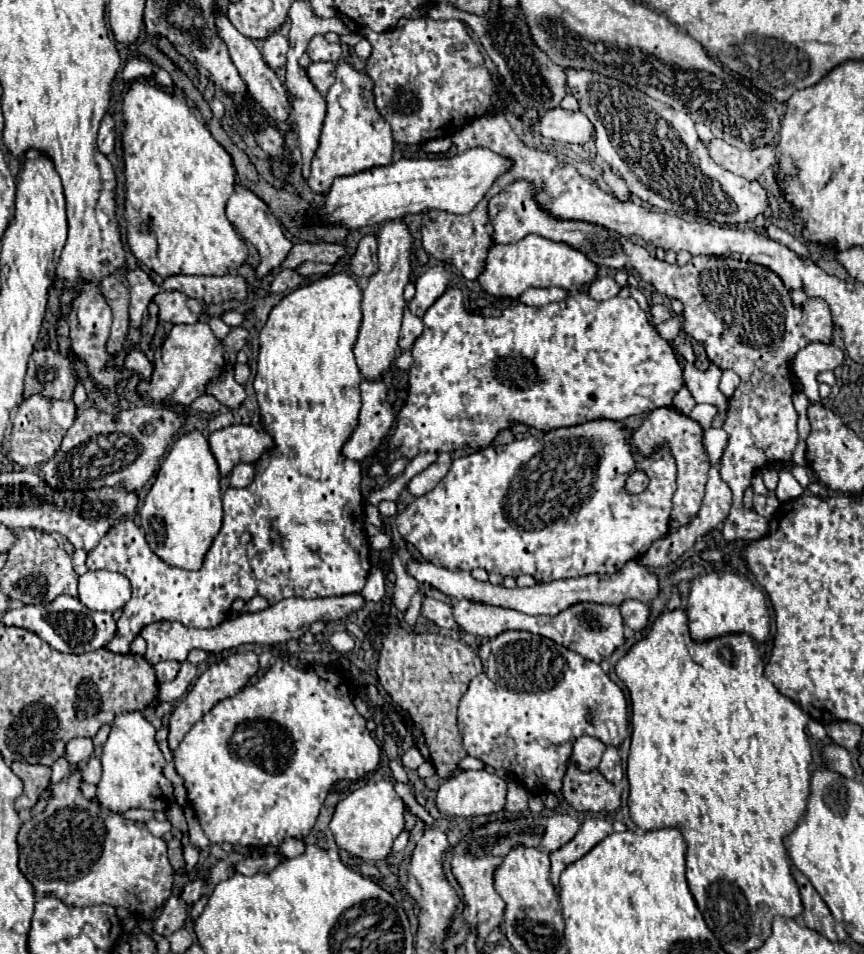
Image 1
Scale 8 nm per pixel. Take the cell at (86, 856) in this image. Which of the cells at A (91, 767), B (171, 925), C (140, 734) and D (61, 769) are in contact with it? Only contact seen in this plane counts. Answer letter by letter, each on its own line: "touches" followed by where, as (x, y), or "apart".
A: touches (83, 762)
B: touches (162, 905)
C: touches (107, 807)
D: touches (62, 779)

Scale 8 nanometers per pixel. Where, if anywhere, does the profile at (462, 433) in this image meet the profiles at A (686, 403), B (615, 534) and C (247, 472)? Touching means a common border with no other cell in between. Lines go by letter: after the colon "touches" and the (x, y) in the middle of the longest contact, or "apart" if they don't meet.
A: touches (675, 395)
B: touches (583, 423)
C: apart

